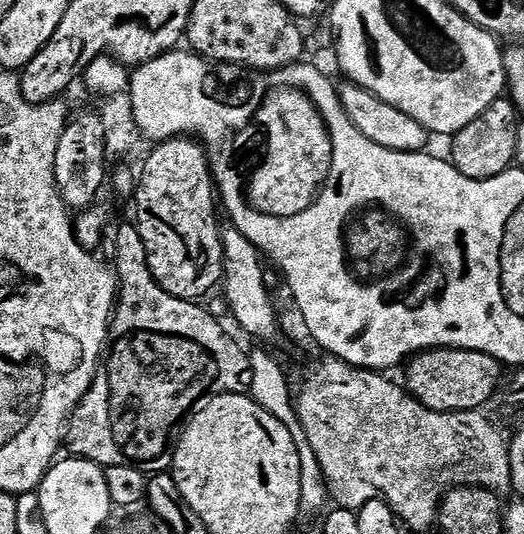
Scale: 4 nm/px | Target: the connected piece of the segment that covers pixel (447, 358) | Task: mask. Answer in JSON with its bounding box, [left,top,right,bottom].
[405,348,503,413]

